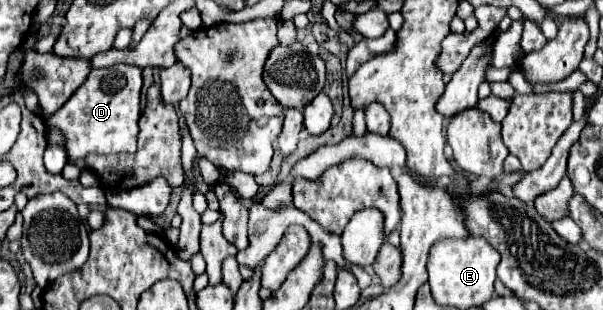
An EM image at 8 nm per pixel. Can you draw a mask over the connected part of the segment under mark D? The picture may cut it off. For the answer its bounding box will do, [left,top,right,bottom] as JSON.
[46,64,142,164]

